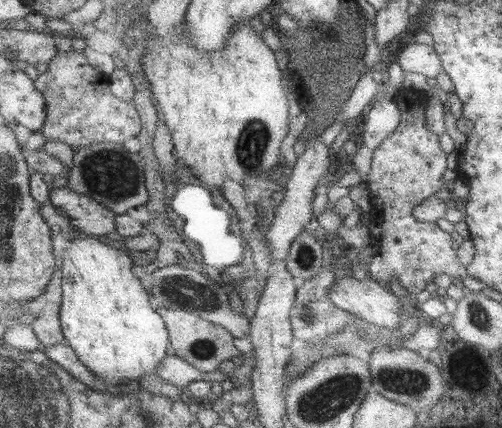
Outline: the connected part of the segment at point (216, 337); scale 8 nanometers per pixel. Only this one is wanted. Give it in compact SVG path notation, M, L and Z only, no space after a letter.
M159 307L156 310L163 315L167 323L175 355L184 358L196 369L213 372L220 369L221 365L230 359L240 360L243 358L243 354L234 345L234 336L223 326L202 319L189 311L166 309L165 307Z

